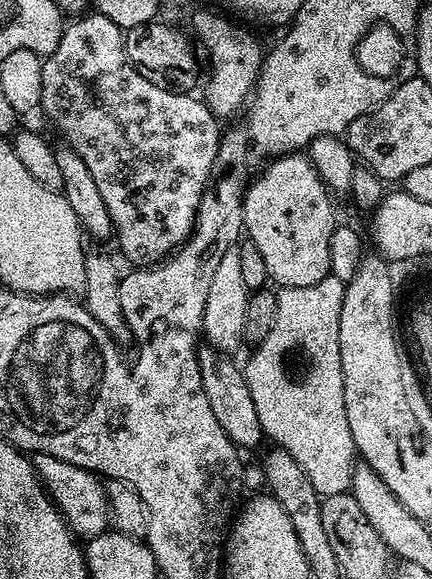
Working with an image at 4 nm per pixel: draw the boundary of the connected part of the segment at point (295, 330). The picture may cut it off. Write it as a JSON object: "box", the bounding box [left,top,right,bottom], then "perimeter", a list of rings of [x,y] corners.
{"box":[244,274,356,497],"perimeter":[[[332,274],[321,279],[316,285],[281,288],[277,292],[278,312],[276,313],[276,321],[272,325],[272,333],[268,333],[268,337],[262,339],[262,342],[255,350],[258,352],[247,363],[244,363],[246,384],[252,393],[252,405],[256,405],[256,413],[260,417],[263,436],[269,442],[271,439],[274,442],[271,444],[275,448],[286,451],[288,457],[292,457],[292,461],[296,461],[296,465],[300,465],[300,469],[304,469],[304,477],[308,477],[308,481],[312,481],[312,489],[316,489],[316,493],[320,497],[347,494],[351,490],[353,473],[356,466],[356,452],[354,442],[352,441],[352,429],[348,429],[348,413],[344,409],[344,377],[342,376],[342,366],[340,365],[340,311],[344,305],[345,292],[346,284],[341,283]]]}

